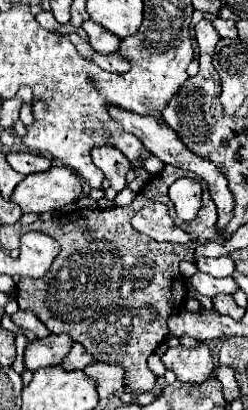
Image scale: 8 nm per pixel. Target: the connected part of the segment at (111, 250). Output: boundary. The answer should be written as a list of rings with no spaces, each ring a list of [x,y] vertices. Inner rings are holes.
[[[165,166],[157,176],[153,176],[153,180],[145,184],[129,206],[111,206],[105,210],[75,208],[67,214],[55,216],[49,222],[37,220],[35,224],[27,226],[27,232],[45,232],[55,238],[61,246],[61,252],[43,278],[21,278],[17,284],[19,308],[33,310],[49,332],[71,334],[75,342],[83,344],[83,348],[95,356],[95,360],[123,366],[127,372],[125,386],[137,394],[151,392],[157,384],[157,376],[147,368],[147,358],[169,336],[167,318],[173,314],[173,284],[181,278],[179,262],[193,260],[195,248],[207,240],[225,240],[215,228],[217,210],[209,196],[207,184],[193,173],[192,178],[200,181],[203,188],[199,214],[191,222],[177,218],[175,208],[167,198],[167,190],[177,178],[189,174],[189,171],[177,167]],[[149,202],[165,202],[175,224],[185,232],[199,234],[197,240],[187,244],[161,244],[133,230],[129,222],[131,216]]]

